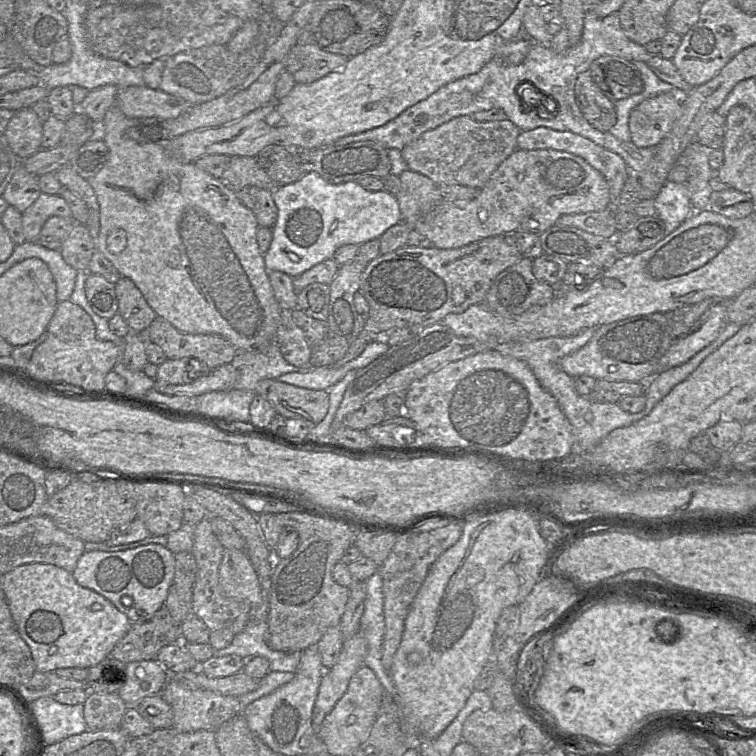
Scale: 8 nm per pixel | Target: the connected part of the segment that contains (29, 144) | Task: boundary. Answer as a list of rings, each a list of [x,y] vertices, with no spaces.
[[[31,108],[15,111],[6,127],[6,137],[13,153],[25,160],[42,149],[43,122]]]

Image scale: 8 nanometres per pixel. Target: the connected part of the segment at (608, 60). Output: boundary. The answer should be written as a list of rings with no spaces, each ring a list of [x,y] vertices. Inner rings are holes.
[[[601,56],[587,71],[601,92],[613,102],[639,94],[644,89],[638,68],[633,62],[618,56]]]

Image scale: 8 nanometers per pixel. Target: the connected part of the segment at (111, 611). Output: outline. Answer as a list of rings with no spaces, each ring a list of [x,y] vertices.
[[[47,563],[20,565],[3,574],[3,590],[15,625],[31,650],[37,672],[90,668],[110,656],[131,622],[108,599],[83,587],[72,572]]]

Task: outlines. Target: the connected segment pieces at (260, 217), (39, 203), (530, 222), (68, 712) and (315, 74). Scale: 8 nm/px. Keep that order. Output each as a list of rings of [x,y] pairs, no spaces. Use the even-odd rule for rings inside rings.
[[[255,186],[234,190],[238,199],[253,212],[259,226],[274,226],[277,221],[278,209],[273,199],[273,190]]]
[[[41,193],[22,215],[23,233],[26,242],[38,242],[45,222],[54,216],[72,217],[68,203],[60,195]]]
[[[516,149],[497,167],[473,200],[467,203],[442,200],[411,229],[427,237],[433,247],[451,249],[515,231],[541,234],[562,215],[601,211],[610,206],[609,186],[604,176],[583,158],[554,149]]]
[[[51,696],[38,698],[31,703],[47,745],[88,730],[83,704],[62,704]]]
[[[296,44],[287,56],[284,70],[293,75],[296,84],[309,84],[342,69],[348,59],[326,52],[315,44]]]

